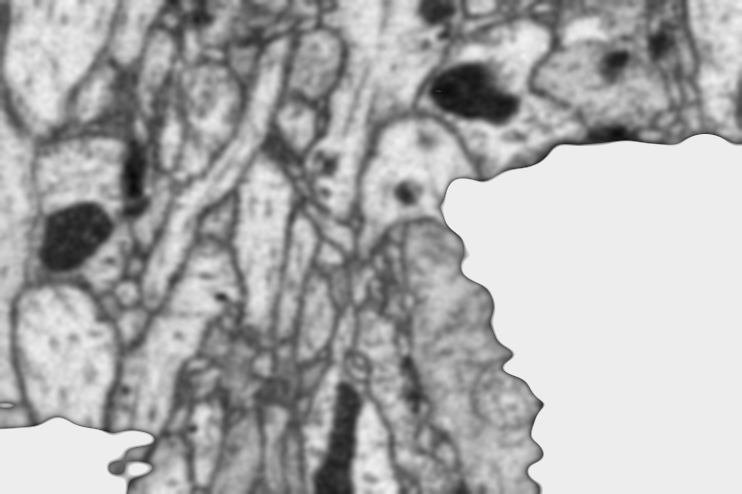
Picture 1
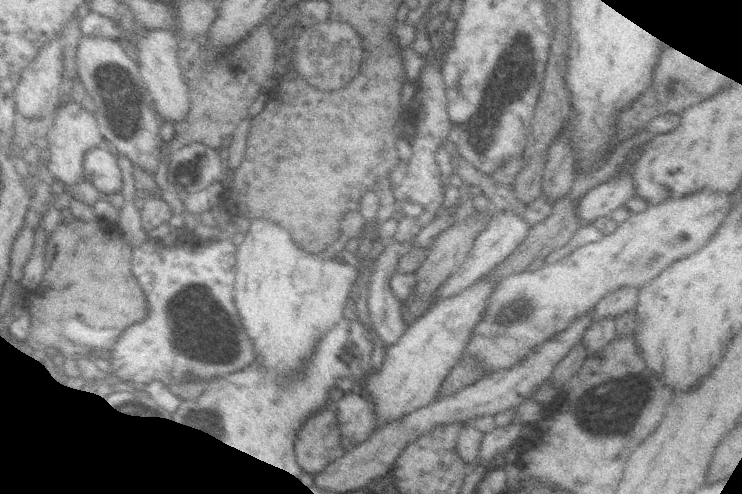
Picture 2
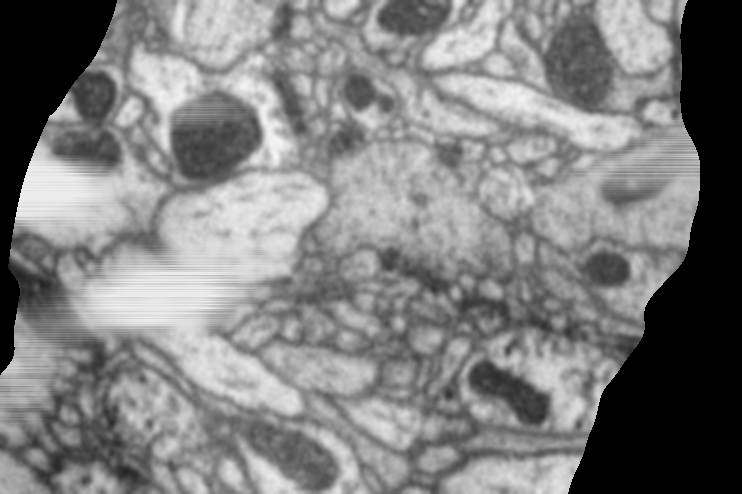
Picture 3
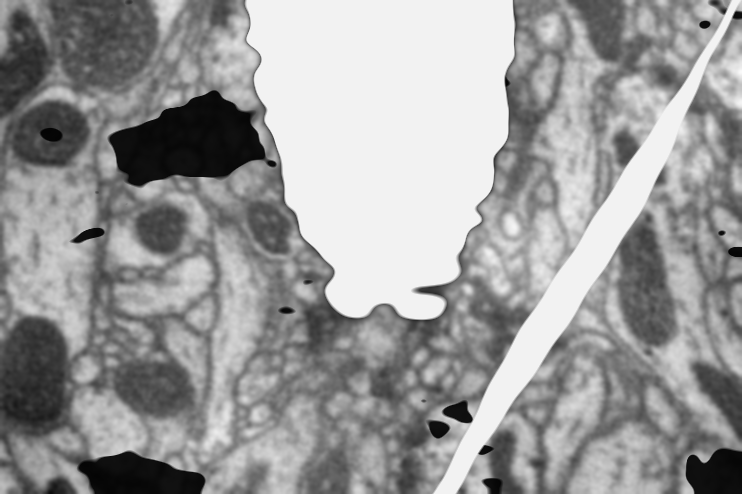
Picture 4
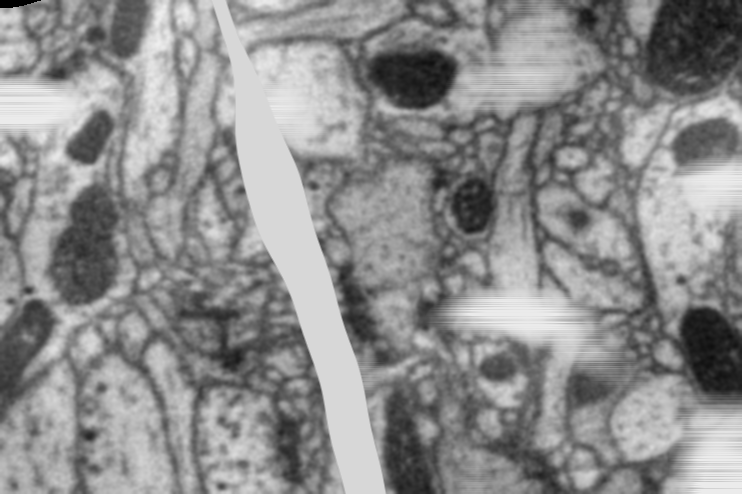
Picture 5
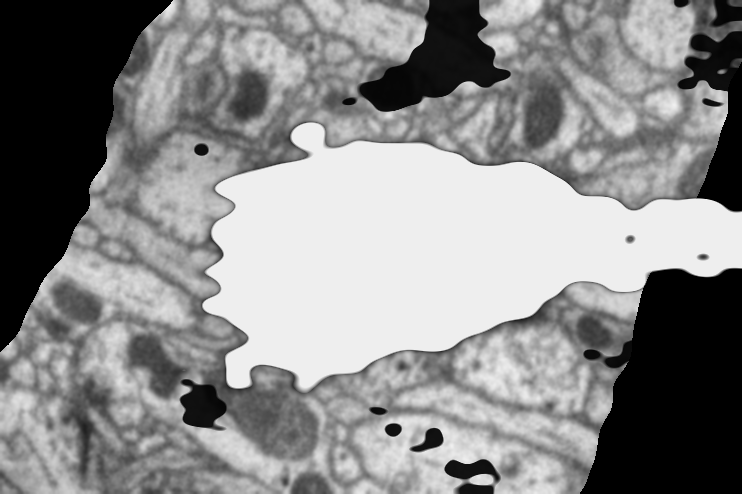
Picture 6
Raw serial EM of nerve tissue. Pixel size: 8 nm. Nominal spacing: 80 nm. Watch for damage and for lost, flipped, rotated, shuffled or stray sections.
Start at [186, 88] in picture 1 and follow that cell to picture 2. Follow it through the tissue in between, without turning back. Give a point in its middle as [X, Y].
[428, 470]

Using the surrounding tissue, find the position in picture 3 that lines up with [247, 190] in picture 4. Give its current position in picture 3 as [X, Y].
[335, 66]

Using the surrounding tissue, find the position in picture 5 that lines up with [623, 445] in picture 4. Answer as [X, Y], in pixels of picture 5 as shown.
[126, 403]

